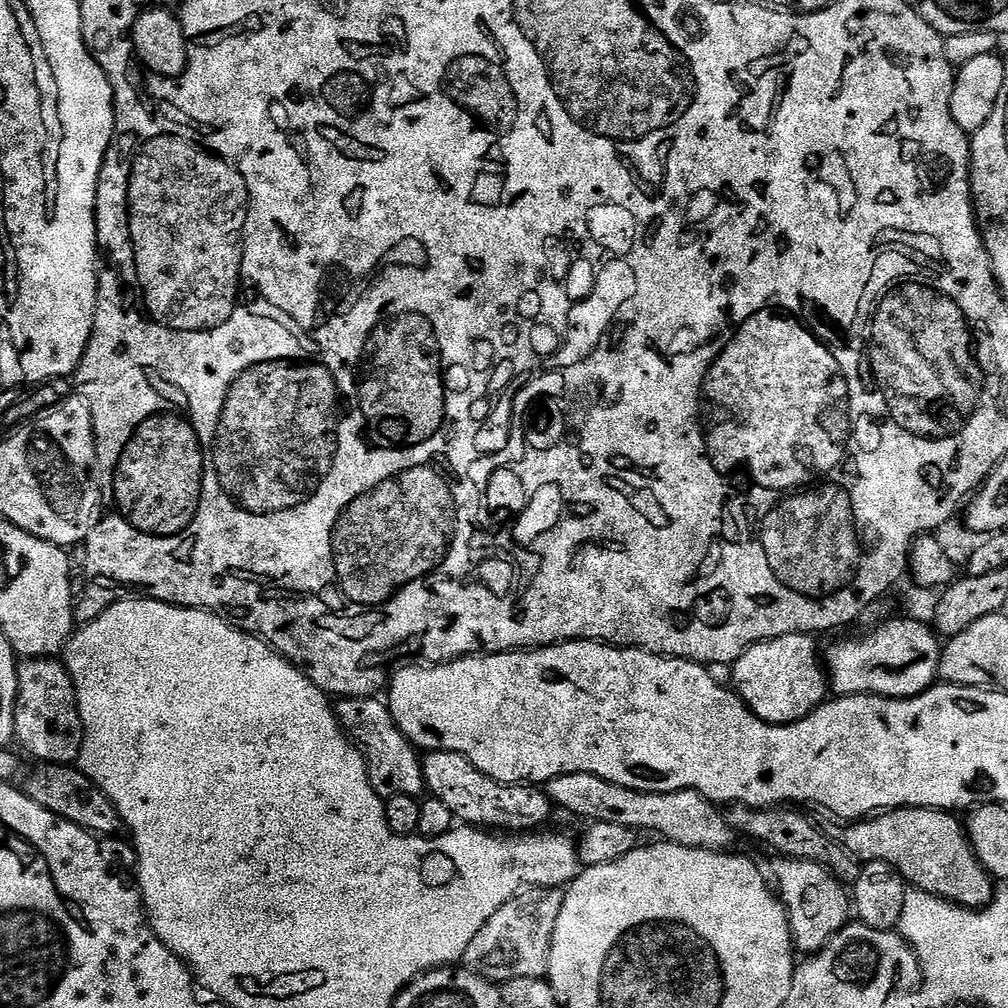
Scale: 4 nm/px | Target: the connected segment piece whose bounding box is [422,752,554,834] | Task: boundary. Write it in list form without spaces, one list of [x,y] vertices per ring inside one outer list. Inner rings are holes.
[[[428,752],[423,757],[424,787],[431,799],[446,805],[446,810],[457,821],[468,826],[479,826],[484,830],[492,828],[513,828],[513,833],[528,834],[540,830],[554,813],[554,805],[548,799],[547,791],[540,786],[526,784],[500,784],[494,778],[482,774],[462,754],[453,752]]]

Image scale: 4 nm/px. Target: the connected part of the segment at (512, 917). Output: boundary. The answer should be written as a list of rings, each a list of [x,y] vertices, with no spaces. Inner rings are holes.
[[[529,888],[519,892],[514,898],[510,898],[510,902],[506,902],[502,906],[502,910],[494,910],[494,915],[490,917],[490,922],[486,922],[486,926],[482,926],[482,930],[478,930],[478,934],[474,934],[474,938],[470,941],[470,946],[466,946],[466,954],[462,961],[463,967],[468,968],[471,972],[477,972],[479,976],[485,976],[487,980],[498,984],[505,984],[508,980],[544,980],[548,975],[548,967],[550,966],[550,946],[554,938],[554,926],[558,922],[558,914],[562,914],[562,902],[564,901],[564,892],[559,888]]]

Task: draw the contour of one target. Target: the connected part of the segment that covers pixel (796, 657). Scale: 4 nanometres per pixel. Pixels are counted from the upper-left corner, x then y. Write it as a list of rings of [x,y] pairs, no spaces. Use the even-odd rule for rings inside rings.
[[[799,632],[786,634],[773,640],[762,640],[759,644],[750,646],[736,660],[732,666],[734,671],[733,687],[737,695],[744,701],[744,705],[760,720],[768,724],[794,724],[804,716],[819,708],[830,696],[830,681],[826,671],[822,652],[816,649],[816,644],[811,635]]]

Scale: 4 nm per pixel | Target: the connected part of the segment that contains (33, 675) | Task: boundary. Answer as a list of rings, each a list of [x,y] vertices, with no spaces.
[[[28,658],[17,667],[18,690],[14,710],[15,739],[36,759],[46,764],[75,765],[80,759],[80,747],[84,741],[84,727],[76,701],[76,687],[67,667],[56,658]]]

